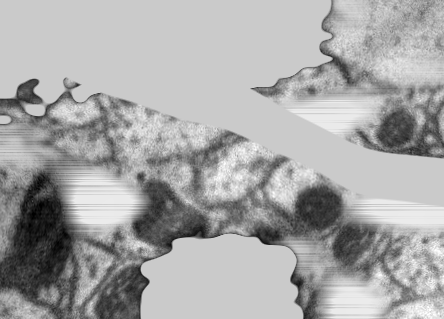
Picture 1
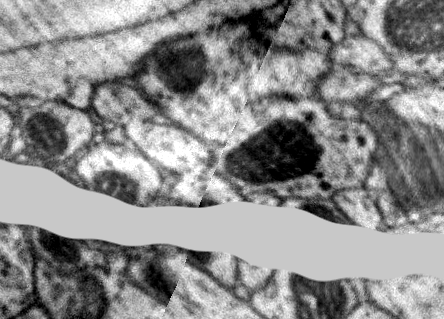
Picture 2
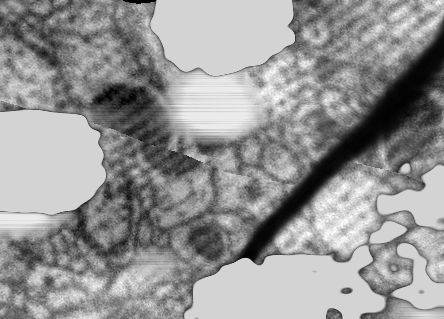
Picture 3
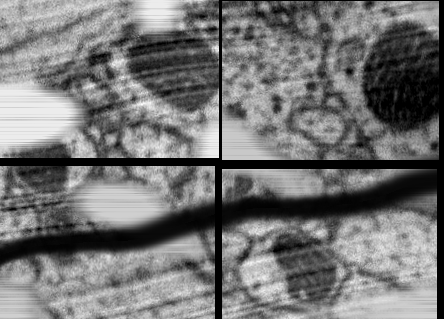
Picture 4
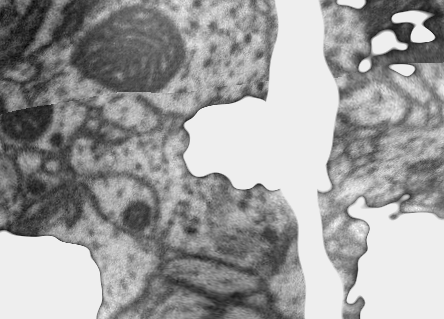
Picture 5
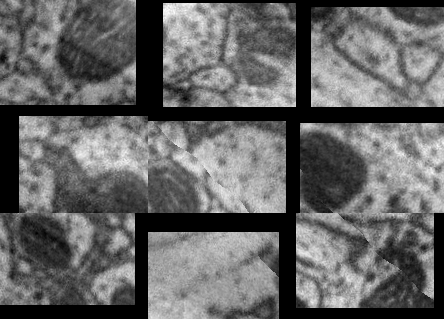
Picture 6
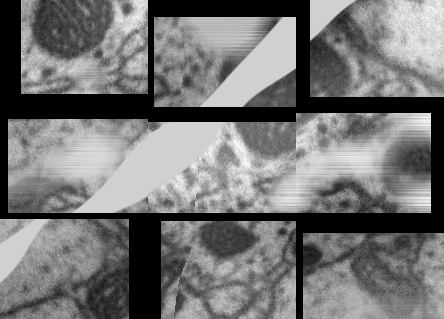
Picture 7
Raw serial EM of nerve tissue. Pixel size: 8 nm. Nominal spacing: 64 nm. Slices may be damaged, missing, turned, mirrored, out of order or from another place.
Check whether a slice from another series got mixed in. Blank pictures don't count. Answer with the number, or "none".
3

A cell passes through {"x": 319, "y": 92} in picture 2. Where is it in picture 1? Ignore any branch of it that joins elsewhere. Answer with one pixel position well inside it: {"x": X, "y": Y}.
{"x": 88, "y": 146}

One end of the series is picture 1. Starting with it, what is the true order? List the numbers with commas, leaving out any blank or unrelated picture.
1, 2, 6, 4, 7, 5

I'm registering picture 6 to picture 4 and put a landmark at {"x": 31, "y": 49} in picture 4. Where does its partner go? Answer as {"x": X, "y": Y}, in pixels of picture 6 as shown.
{"x": 173, "y": 277}

